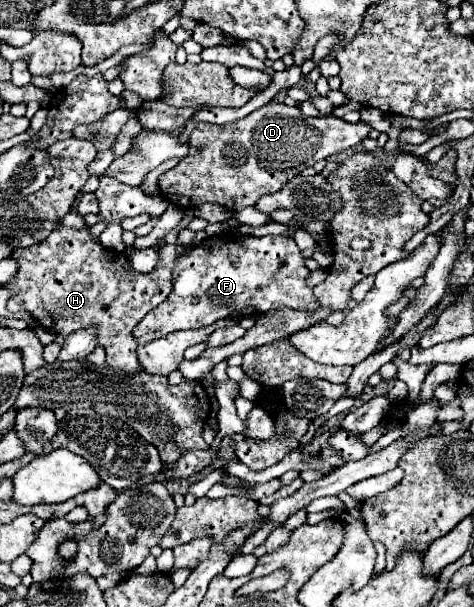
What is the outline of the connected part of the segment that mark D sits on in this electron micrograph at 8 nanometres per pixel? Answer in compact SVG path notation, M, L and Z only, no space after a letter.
M272 100L224 126L198 122L188 140L188 154L176 168L158 178L158 190L162 198L184 210L212 202L240 212L246 206L254 206L264 194L280 192L288 180L318 160L360 144L368 132L370 126L364 122L350 124L336 116L306 118L298 106L290 108Z

